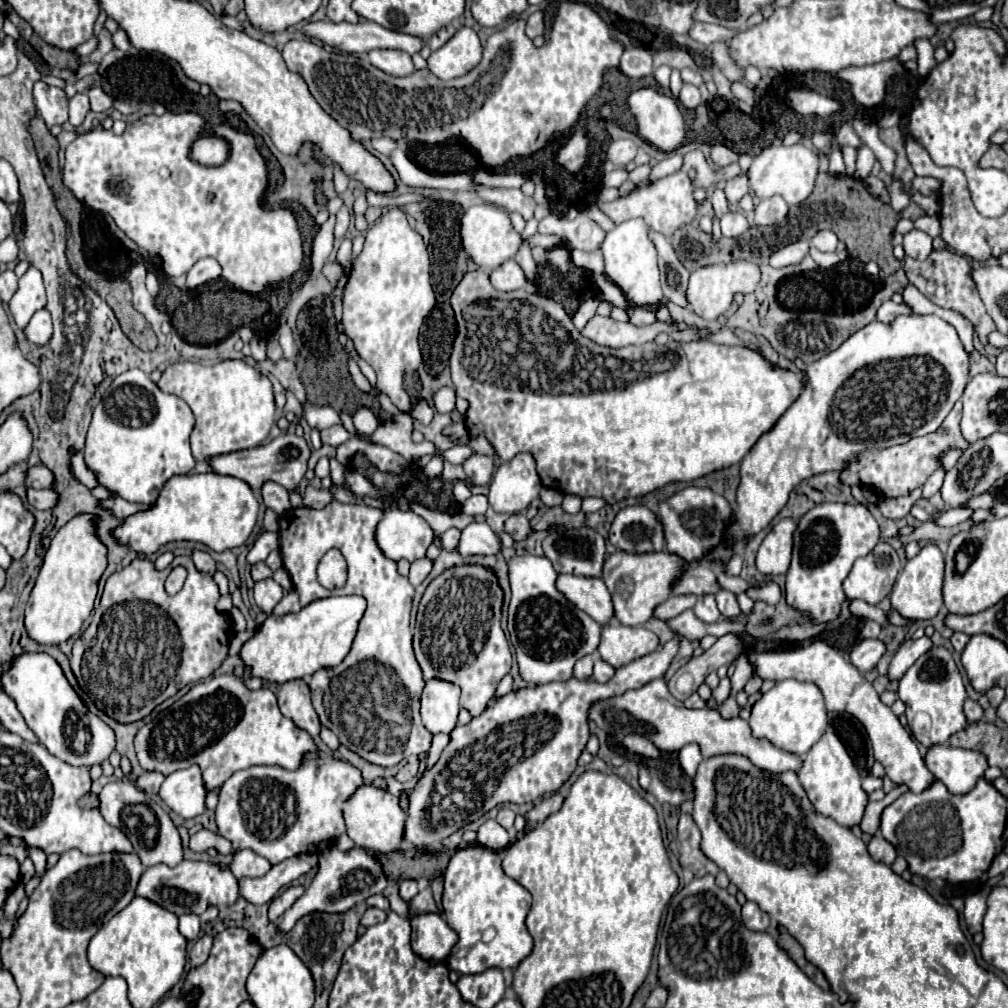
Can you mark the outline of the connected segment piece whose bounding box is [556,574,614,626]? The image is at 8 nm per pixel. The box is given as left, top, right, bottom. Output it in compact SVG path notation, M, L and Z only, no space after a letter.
M560 574L556 580L556 588L580 610L592 616L600 626L606 626L614 620L612 598L608 596L608 588L602 578L582 578Z

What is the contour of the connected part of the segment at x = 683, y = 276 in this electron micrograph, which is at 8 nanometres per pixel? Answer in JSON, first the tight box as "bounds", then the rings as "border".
{"bounds":[650,230,690,306],"border":[[[650,230],[650,240],[654,242],[656,252],[658,252],[658,266],[660,266],[660,274],[662,274],[664,298],[674,304],[688,306],[684,292],[688,286],[690,272],[680,264],[674,248],[670,246],[670,242],[664,234]]]}

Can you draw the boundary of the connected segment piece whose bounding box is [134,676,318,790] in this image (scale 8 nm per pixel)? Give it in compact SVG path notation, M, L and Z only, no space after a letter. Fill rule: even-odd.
M214 676L212 680L204 680L192 686L178 702L156 714L138 730L134 738L134 748L138 754L138 762L144 770L162 772L164 776L176 772L178 766L192 766L196 762L202 768L208 790L222 786L236 770L244 770L254 764L278 764L282 768L296 770L300 766L300 758L306 752L318 750L310 734L300 730L290 718L286 718L278 710L276 696L270 690L260 688L252 692L236 676Z

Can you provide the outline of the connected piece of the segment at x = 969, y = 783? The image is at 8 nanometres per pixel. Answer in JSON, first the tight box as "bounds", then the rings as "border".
{"bounds":[924,746,988,794],"border":[[[930,746],[924,760],[934,778],[944,782],[952,794],[966,794],[972,790],[988,768],[980,752],[952,746]]]}

